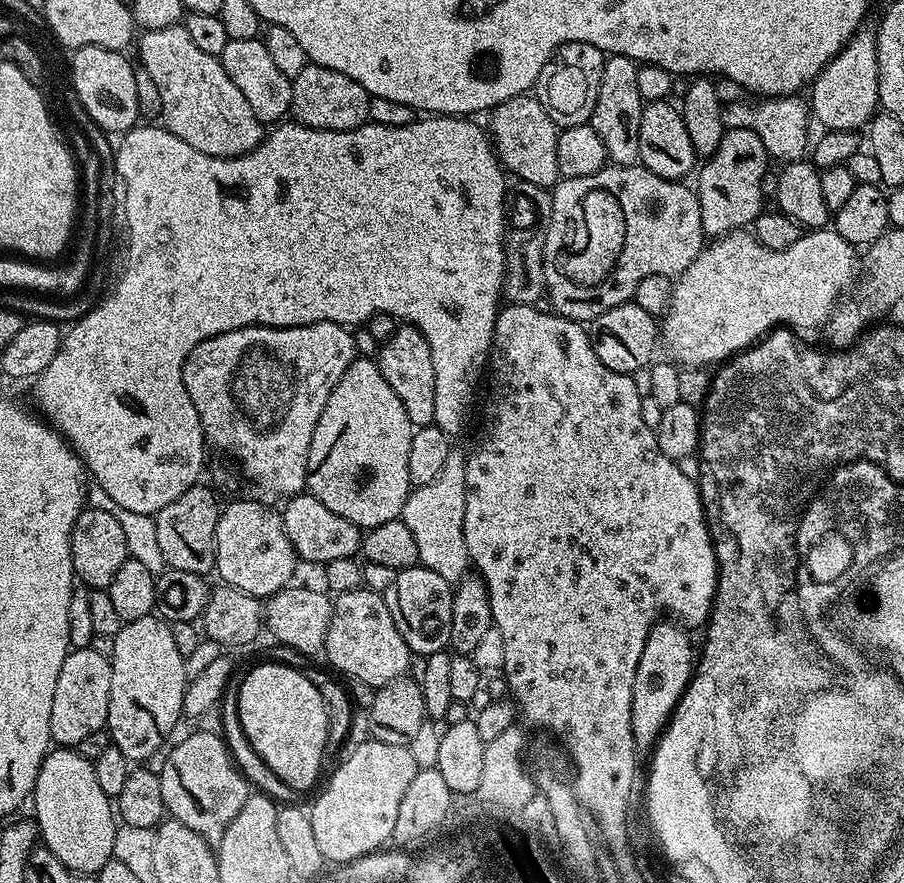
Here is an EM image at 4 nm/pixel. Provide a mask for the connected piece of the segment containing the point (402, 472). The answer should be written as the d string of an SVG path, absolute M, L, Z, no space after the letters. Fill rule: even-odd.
M353 360L334 386L310 442L307 491L334 514L342 514L361 530L397 519L410 491L410 438L414 426L380 373L379 363Z

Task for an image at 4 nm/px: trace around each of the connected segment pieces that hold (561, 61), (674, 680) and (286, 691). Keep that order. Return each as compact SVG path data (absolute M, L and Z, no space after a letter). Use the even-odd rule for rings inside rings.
M570 42L556 49L546 66L538 74L534 85L534 95L540 105L550 114L557 129L589 123L592 119L594 102L598 98L598 86L602 82L602 70L606 53L593 44Z
M658 622L650 630L644 643L642 658L638 658L638 670L634 674L632 695L632 733L637 749L652 750L667 727L676 704L683 698L694 671L692 644L683 627L676 622Z
M260 664L257 668L250 669L236 696L236 712L240 715L240 728L244 731L249 746L286 787L304 792L315 786L316 779L320 776L320 767L326 759L324 747L328 733L328 715L322 694L318 694L308 675L288 664Z

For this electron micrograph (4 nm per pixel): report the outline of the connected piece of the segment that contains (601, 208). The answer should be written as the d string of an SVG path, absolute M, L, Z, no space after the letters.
M605 166L598 169L594 174L574 178L563 177L556 182L555 188L551 189L552 212L548 215L546 227L544 228L544 286L546 289L546 300L557 316L565 316L567 320L577 322L590 322L598 314L610 310L619 304L629 303L635 297L638 282L642 278L650 278L650 274L662 274L663 276L679 277L694 258L698 258L700 249L705 247L706 237L702 230L702 214L700 213L700 200L687 183L679 180L667 180L650 169L643 166Z

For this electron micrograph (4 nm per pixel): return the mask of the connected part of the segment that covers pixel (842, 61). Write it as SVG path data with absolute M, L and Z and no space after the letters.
M861 30L841 48L840 53L817 74L810 85L810 112L821 124L821 129L833 132L834 130L846 130L856 132L863 129L871 121L878 111L880 95L878 94L878 58L876 57L876 34L875 31Z

